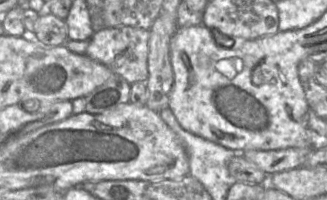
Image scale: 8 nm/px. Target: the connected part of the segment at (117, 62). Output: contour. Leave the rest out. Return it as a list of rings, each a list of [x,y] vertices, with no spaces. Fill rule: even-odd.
[[[118,26],[94,32],[85,54],[107,66],[114,76],[120,76],[128,83],[145,82],[148,78],[148,51],[150,30]]]

